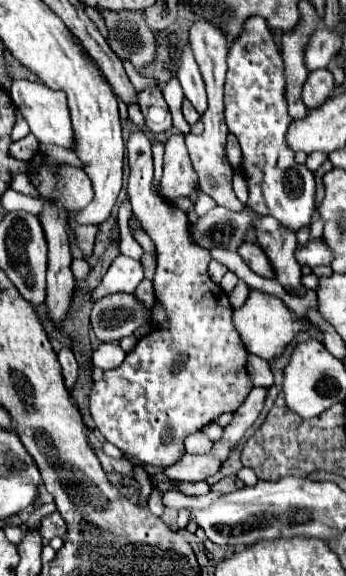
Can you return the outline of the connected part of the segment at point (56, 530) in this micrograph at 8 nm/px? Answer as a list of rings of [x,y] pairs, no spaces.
[[[58,511],[46,515],[46,517],[40,521],[40,535],[42,535],[44,539],[64,537],[64,535],[66,535],[66,523],[64,523],[64,519],[60,517]]]

